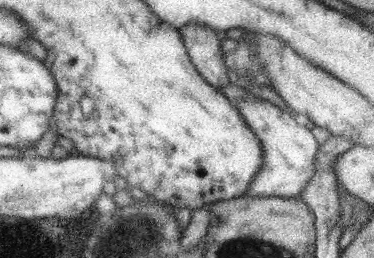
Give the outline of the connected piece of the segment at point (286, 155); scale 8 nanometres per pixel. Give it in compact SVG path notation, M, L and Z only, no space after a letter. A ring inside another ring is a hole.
M256 96L232 100L232 102L236 105L240 117L244 119L244 123L252 129L262 145L262 164L256 176L250 180L248 188L239 196L299 197L304 186L308 184L308 180L312 178L312 174L317 171L314 169L314 154L320 146L310 130L304 127L302 120L290 116L288 109L281 110L269 101L256 98Z

